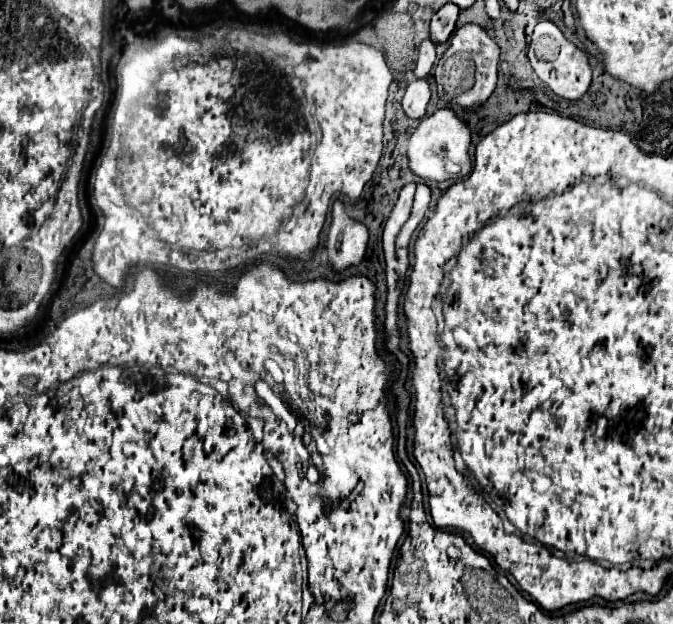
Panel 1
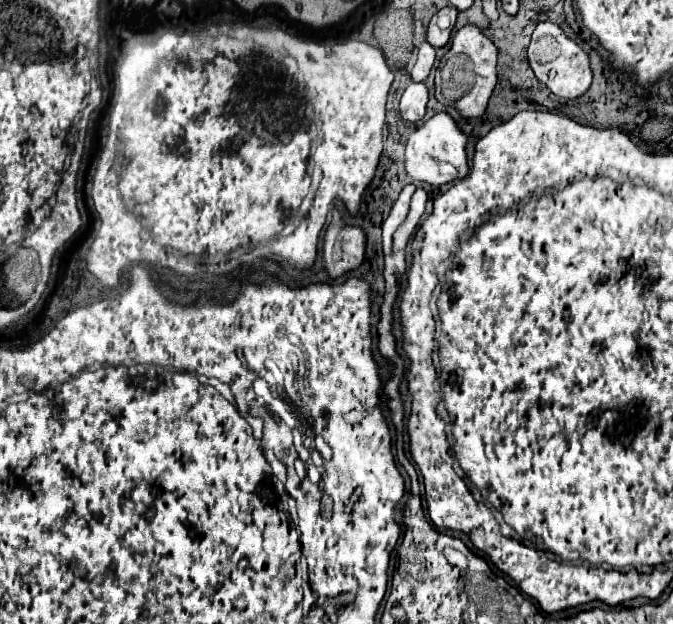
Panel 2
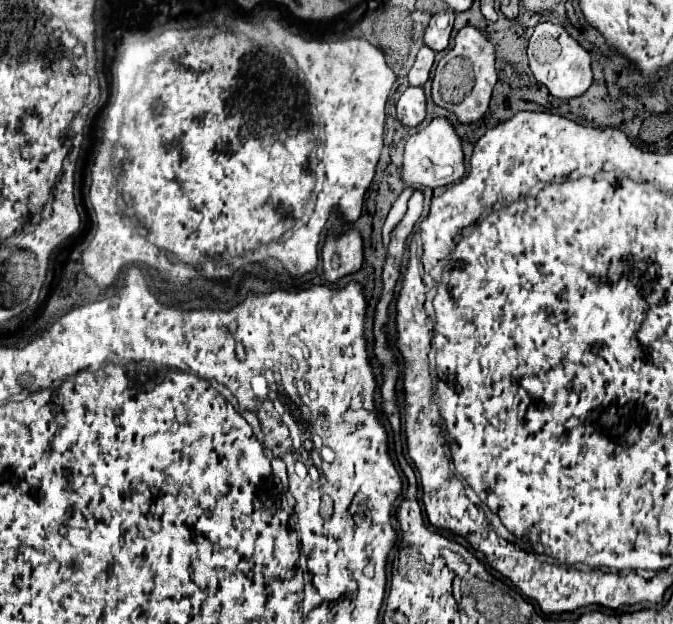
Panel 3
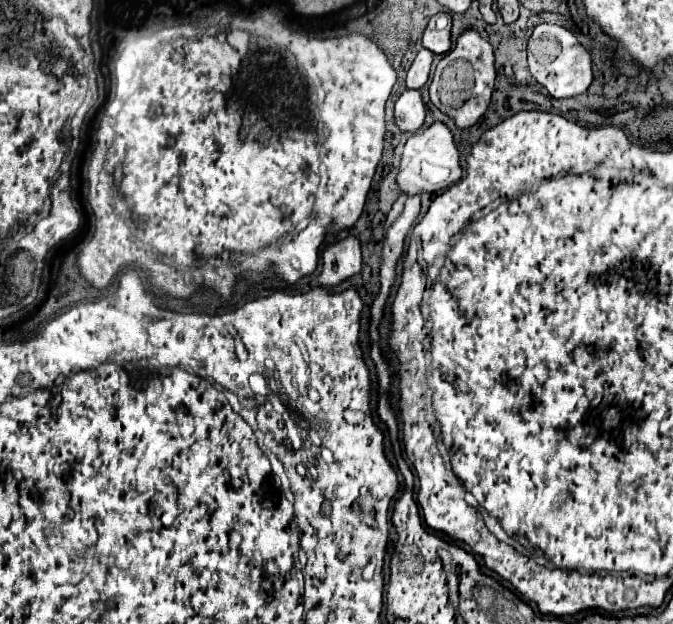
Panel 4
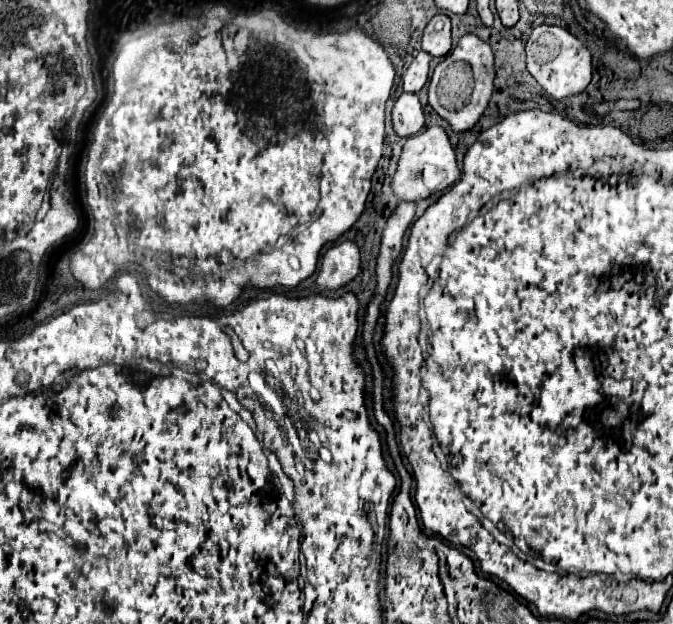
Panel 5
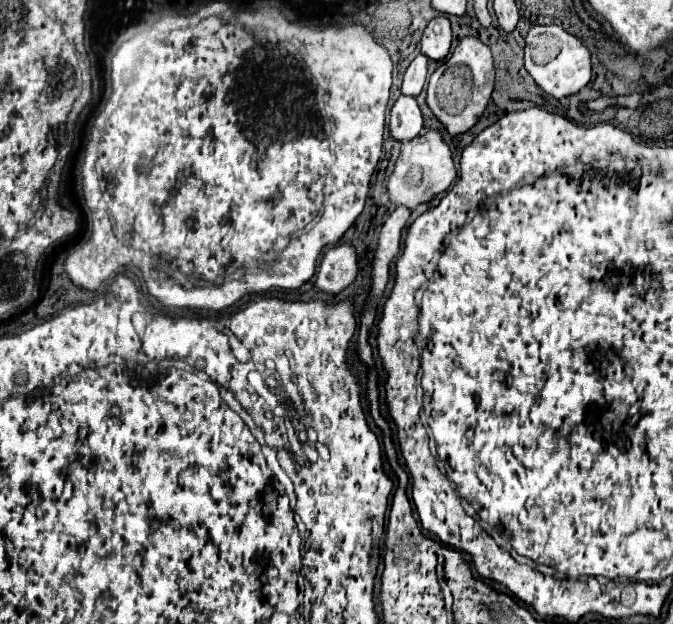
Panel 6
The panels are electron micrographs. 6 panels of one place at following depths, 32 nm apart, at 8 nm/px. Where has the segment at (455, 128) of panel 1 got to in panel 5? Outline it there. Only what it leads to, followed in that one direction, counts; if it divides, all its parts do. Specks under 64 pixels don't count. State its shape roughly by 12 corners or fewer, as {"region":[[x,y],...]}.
{"region":[[440,126],[402,146],[392,194],[420,202],[460,178]]}

